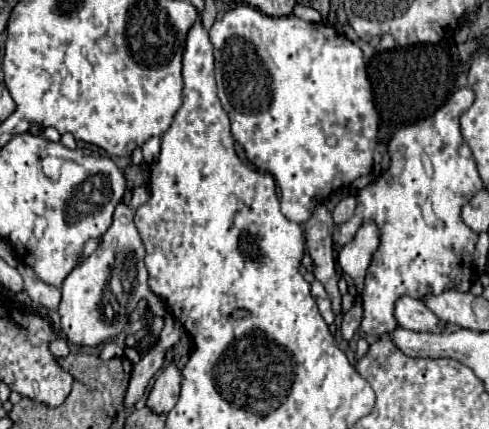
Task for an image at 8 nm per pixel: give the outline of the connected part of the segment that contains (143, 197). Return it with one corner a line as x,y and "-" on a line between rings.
146,186
135,188
132,192
130,205
132,208
137,209
139,205
143,205
149,199
149,191

